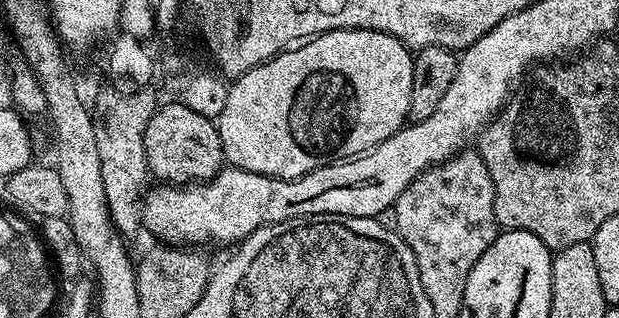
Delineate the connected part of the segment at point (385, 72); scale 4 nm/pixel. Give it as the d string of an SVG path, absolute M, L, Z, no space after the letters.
M353 27L349 31L327 31L323 35L316 35L314 39L308 39L284 49L272 59L265 60L261 65L249 69L245 74L238 76L235 83L226 88L223 97L223 108L217 116L217 126L221 145L223 146L223 158L230 166L239 167L249 173L268 175L274 179L300 179L305 173L309 173L318 167L324 167L330 163L338 163L345 159L353 159L356 155L366 155L381 141L393 137L408 122L411 113L411 94L413 93L413 51L397 37L380 31L366 31L360 27Z

